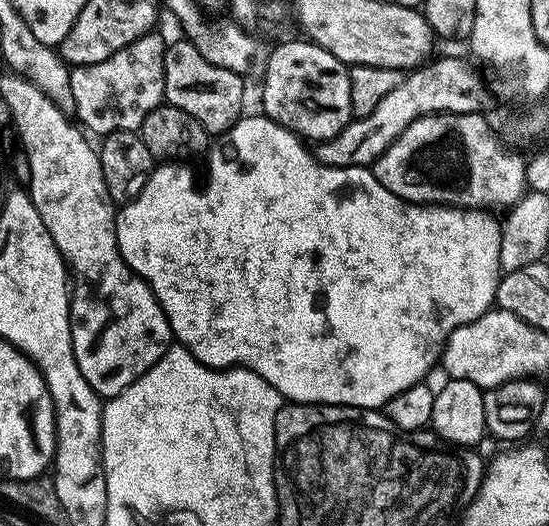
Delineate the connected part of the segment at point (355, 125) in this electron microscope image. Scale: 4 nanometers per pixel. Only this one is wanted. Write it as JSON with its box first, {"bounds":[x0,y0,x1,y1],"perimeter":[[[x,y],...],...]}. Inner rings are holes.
{"bounds":[316,59,485,167],"perimeter":[[[435,59],[410,70],[399,81],[399,85],[395,85],[395,89],[391,89],[391,93],[387,93],[387,97],[383,97],[383,101],[379,101],[375,109],[371,109],[367,117],[354,118],[335,137],[324,140],[318,146],[321,148],[316,148],[317,158],[329,167],[369,167],[397,140],[399,133],[407,129],[407,125],[411,125],[417,119],[422,119],[424,115],[471,115],[480,112],[481,102],[485,99],[480,77],[461,59]]]}

